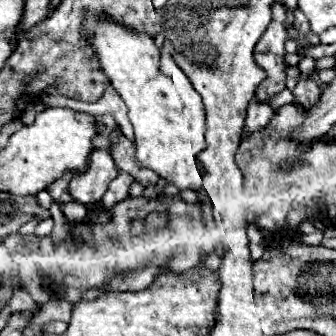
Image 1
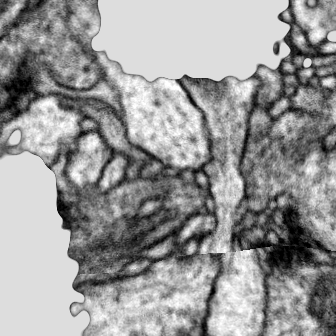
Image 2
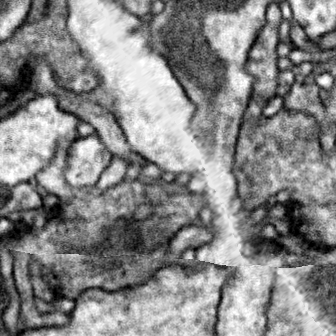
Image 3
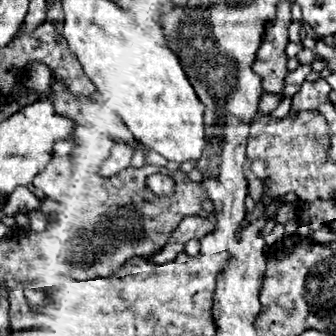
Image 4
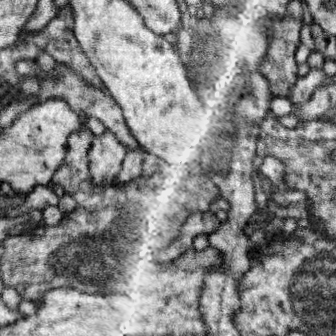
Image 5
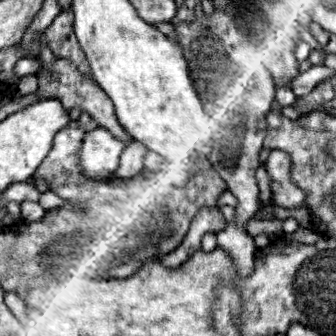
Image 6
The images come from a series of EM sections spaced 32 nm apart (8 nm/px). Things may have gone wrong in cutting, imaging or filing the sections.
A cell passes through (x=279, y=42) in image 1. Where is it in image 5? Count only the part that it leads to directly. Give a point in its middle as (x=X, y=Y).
(x=280, y=67)

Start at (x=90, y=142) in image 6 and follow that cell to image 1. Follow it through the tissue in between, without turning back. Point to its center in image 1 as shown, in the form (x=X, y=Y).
(x=89, y=187)

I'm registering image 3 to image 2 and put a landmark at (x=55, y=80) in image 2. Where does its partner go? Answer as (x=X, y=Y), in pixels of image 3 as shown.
(x=55, y=82)

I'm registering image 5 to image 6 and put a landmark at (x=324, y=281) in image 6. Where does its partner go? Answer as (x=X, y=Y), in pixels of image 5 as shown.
(x=323, y=287)

